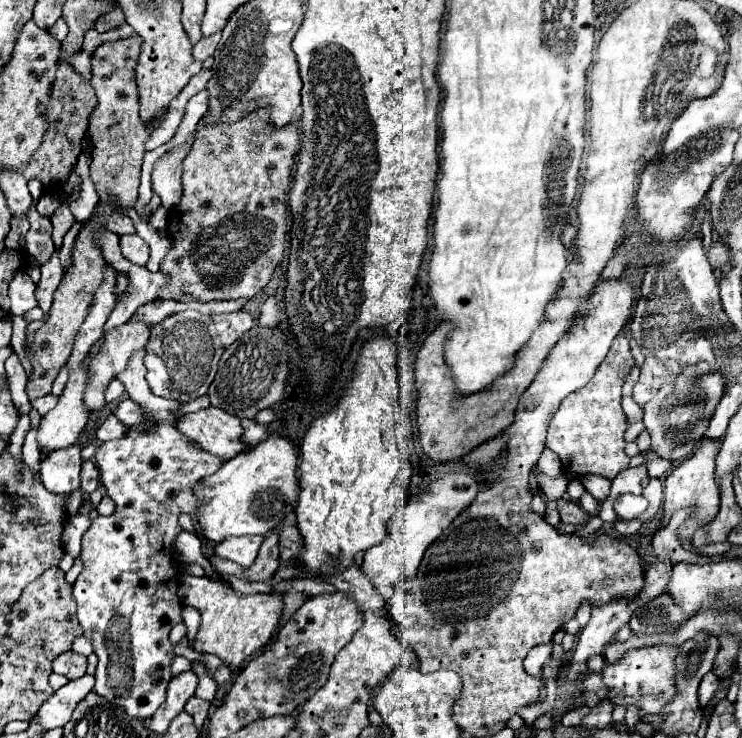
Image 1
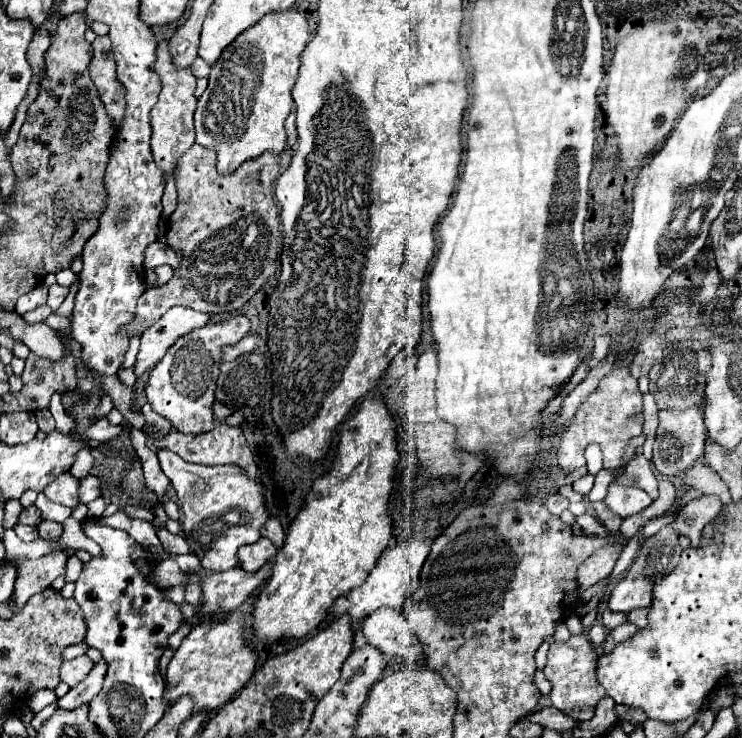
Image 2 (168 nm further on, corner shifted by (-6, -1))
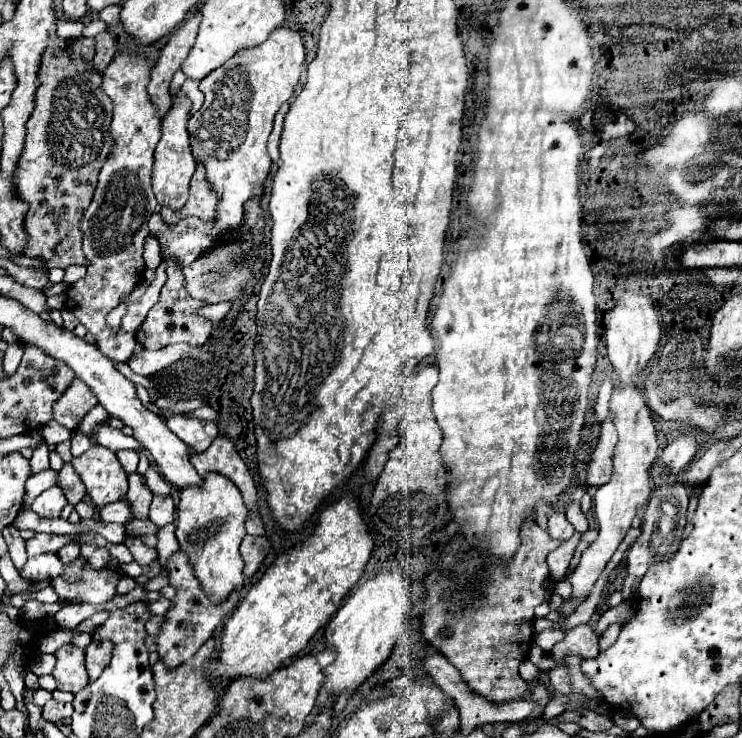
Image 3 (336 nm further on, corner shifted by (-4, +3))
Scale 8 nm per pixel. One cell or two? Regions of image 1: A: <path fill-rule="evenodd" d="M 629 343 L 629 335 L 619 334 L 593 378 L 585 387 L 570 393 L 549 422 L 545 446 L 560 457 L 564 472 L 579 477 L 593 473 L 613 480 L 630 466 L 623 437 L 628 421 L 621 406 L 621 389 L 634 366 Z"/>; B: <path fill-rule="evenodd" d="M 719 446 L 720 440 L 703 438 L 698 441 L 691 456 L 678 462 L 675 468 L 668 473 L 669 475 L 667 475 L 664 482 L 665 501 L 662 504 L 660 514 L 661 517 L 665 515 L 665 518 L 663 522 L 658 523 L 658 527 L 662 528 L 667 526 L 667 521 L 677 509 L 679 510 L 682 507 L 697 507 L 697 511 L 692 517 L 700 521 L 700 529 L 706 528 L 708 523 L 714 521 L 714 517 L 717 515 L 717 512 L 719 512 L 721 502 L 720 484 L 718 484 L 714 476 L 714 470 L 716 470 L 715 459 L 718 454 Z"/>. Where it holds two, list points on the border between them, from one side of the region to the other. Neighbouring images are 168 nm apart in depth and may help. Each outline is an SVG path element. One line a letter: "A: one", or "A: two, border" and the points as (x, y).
A: one
B: one

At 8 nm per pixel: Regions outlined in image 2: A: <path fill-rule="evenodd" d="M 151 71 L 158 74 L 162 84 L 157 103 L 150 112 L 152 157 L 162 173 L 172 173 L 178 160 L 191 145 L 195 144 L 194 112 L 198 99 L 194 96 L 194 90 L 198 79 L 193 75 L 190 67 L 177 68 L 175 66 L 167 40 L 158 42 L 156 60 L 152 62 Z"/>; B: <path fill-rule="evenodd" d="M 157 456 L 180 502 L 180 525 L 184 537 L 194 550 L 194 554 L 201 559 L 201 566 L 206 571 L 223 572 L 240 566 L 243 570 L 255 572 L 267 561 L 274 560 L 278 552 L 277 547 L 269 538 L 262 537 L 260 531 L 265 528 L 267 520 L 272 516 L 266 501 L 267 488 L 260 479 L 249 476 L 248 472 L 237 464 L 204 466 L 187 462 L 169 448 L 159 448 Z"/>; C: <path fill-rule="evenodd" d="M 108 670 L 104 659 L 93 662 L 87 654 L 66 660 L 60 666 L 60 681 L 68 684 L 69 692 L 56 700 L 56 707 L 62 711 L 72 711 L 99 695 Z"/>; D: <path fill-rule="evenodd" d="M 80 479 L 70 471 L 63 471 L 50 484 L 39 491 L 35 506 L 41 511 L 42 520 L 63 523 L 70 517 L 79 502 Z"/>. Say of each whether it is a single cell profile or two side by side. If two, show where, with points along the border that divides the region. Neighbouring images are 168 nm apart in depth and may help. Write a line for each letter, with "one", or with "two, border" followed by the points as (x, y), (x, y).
A: one
B: two, border (262, 537), (252, 543), (243, 544), (237, 550), (238, 565)
C: two, border (96, 663), (82, 679), (70, 688)
D: two, border (44, 490), (44, 495), (51, 501), (67, 505), (71, 509)

